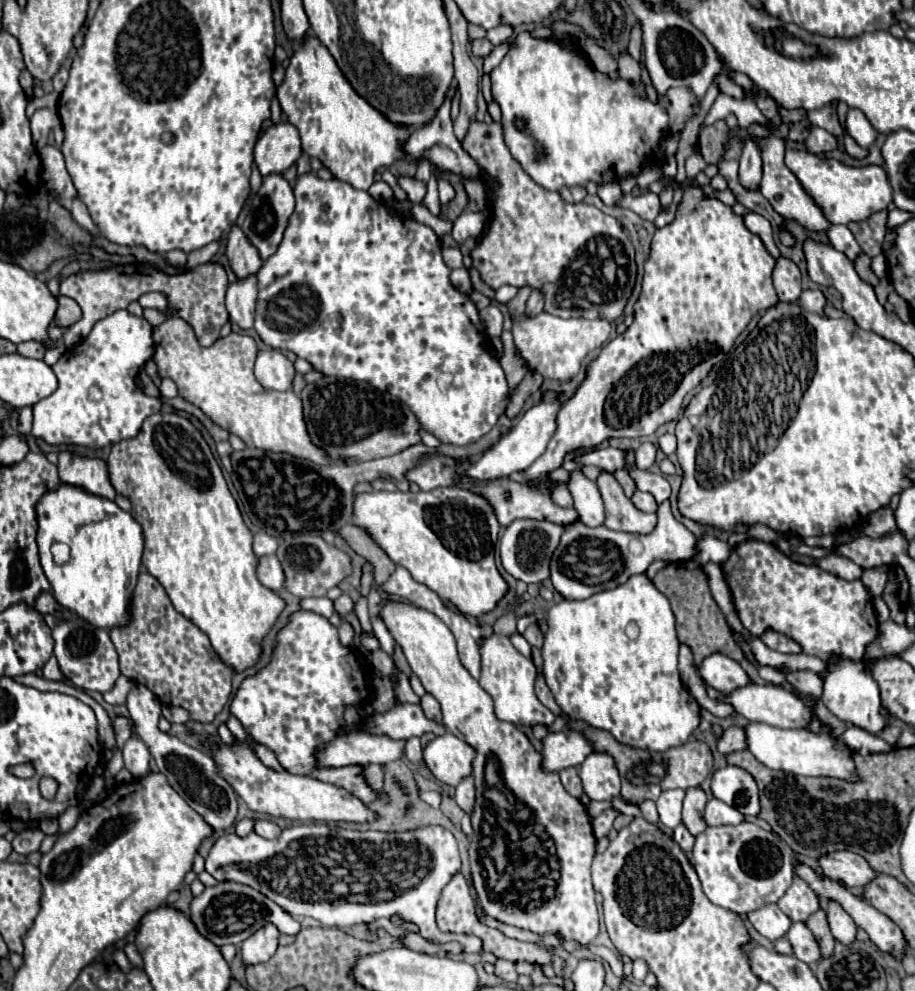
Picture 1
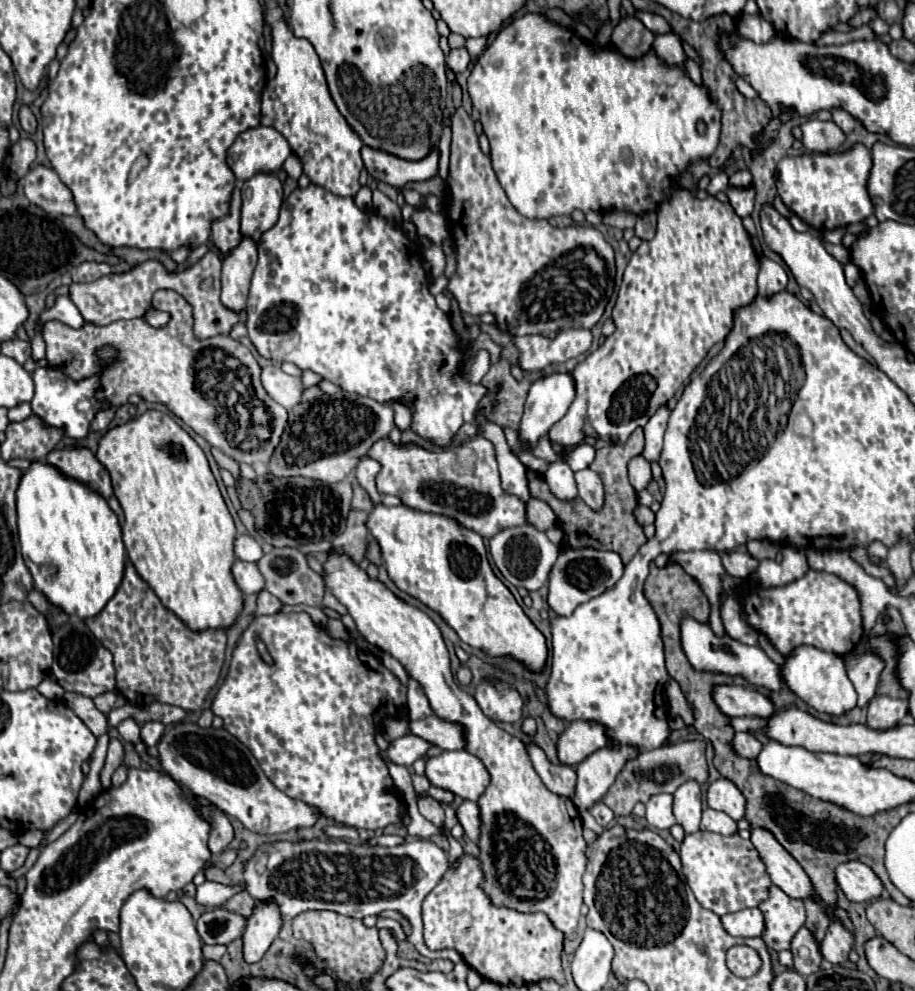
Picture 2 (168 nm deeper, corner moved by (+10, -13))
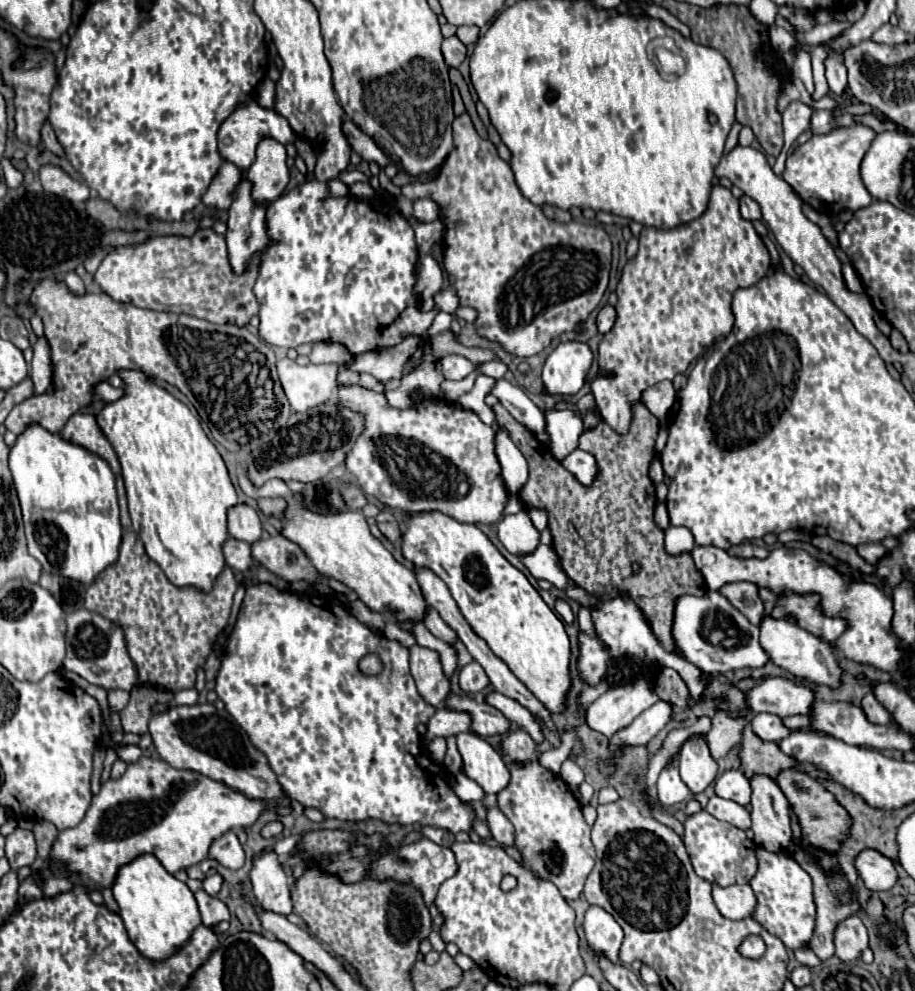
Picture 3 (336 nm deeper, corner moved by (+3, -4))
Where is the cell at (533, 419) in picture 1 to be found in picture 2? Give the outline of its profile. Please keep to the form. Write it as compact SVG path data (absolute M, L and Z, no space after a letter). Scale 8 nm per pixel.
M554 372L538 378L528 392L524 416L520 422L520 442L542 438L570 408L576 396L570 372Z

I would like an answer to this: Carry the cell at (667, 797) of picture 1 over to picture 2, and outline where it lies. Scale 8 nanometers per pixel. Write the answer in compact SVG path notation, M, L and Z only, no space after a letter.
M654 794L646 802L646 822L650 828L668 830L676 818L672 814L672 794Z

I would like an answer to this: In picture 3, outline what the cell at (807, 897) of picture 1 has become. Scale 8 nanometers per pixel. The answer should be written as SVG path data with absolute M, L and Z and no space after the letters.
M757 847L755 853L759 859L759 871L751 879L751 887L757 895L757 909L753 913L753 919L759 921L759 925L765 927L771 935L779 937L785 947L805 947L815 927L811 877L799 867L799 863L789 853L769 853L763 847Z

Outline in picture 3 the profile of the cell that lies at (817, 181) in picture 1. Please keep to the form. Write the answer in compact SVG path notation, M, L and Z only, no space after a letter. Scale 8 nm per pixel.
M863 125L841 127L831 131L829 135L813 135L805 145L795 147L795 151L787 157L783 179L807 205L811 205L819 213L831 215L843 209L859 211L873 201L859 175L859 165L869 151L873 139L875 131Z

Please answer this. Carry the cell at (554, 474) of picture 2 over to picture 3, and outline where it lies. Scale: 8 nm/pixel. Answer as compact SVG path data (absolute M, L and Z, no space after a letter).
M563 409L563 411L547 411L547 433L551 439L551 453L557 461L565 459L565 455L569 455L569 451L577 449L577 439L583 433L583 421L581 417L577 417L573 411Z

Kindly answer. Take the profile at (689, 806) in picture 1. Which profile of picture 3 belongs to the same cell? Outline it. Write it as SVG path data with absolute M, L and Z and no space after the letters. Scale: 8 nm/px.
M701 735L685 741L679 755L679 771L683 783L689 787L693 795L703 793L705 787L713 783L717 775L717 763L709 755L709 749Z

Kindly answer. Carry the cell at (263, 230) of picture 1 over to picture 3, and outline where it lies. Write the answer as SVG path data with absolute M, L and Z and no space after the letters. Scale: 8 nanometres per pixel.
M263 139L257 147L257 159L245 175L253 187L253 201L257 205L269 205L283 195L289 183L285 159L285 147L275 139Z

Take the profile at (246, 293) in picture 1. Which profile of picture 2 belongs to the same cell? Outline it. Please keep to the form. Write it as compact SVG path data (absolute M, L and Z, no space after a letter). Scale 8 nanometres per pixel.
M242 236L240 244L222 256L222 304L226 304L228 308L234 308L236 312L246 308L246 292L250 288L250 276L254 272L256 258L258 258L256 242L250 236Z

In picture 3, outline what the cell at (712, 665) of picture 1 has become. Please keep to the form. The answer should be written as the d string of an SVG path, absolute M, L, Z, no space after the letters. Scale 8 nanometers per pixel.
M767 677L745 693L753 713L773 713L779 717L807 715L811 711L813 693L809 687L795 685L789 679Z

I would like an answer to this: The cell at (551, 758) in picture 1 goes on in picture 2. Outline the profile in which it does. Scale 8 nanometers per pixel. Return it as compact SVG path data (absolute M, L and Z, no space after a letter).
M574 720L566 726L564 734L558 738L558 758L562 764L580 764L586 756L604 748L610 742L604 724Z

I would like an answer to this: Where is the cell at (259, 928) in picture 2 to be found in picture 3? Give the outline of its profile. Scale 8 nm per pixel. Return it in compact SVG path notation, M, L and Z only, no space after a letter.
M265 851L253 859L251 883L253 895L257 903L265 907L265 911L273 911L279 915L289 915L293 911L289 877L273 851Z

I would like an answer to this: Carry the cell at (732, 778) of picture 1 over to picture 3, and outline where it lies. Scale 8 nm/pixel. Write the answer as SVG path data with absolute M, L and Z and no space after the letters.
M729 769L725 771L717 781L715 781L715 793L723 799L731 799L739 805L749 805L751 801L751 787L749 787L749 779L737 771L737 769Z

